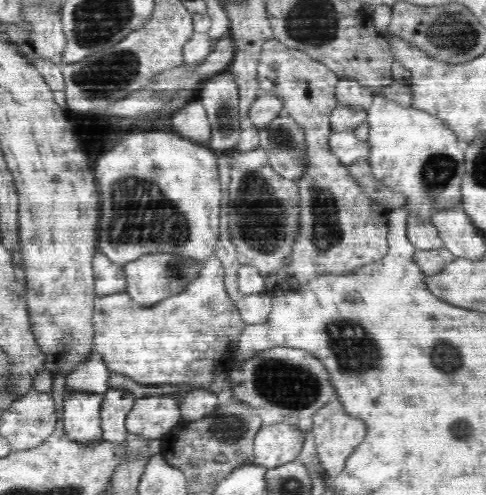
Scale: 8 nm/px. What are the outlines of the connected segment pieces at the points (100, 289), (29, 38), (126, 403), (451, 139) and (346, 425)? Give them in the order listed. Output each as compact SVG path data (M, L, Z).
M99 250L93 259L93 274L95 277L95 292L97 297L108 294L125 293L127 281L120 265L113 264Z
M30 7L25 10L25 16L32 25L33 33L20 33L18 27L4 25L7 36L15 42L19 49L34 60L34 56L50 58L61 65L62 48L64 48L64 33L60 25L61 15L50 13L46 7Z
M108 389L105 394L101 411L103 440L120 445L129 433L125 427L126 419L137 399L132 393L122 390Z
M374 97L367 109L370 123L369 141L372 145L369 163L376 178L390 188L407 195L405 208L412 214L430 215L434 208L454 206L461 202L464 176L464 150L458 136L446 126L440 116L424 110L412 110L393 100Z
M336 397L330 400L325 406L322 406L318 411L314 412L313 416L310 418L312 424L312 434L314 435L314 445L319 455L319 462L325 471L329 474L331 478L340 474L344 470L346 461L348 457L354 452L354 449L366 438L366 424L364 420L359 416L352 416L346 407L344 407L344 401Z

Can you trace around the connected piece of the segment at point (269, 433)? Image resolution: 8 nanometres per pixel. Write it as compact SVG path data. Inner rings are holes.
M286 422L261 425L253 440L253 464L276 468L298 459L304 437L296 426Z

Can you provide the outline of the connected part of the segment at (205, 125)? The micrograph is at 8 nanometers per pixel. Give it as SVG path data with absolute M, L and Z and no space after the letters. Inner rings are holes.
M196 96L172 117L170 128L197 142L209 143L212 140L210 124L204 103Z

